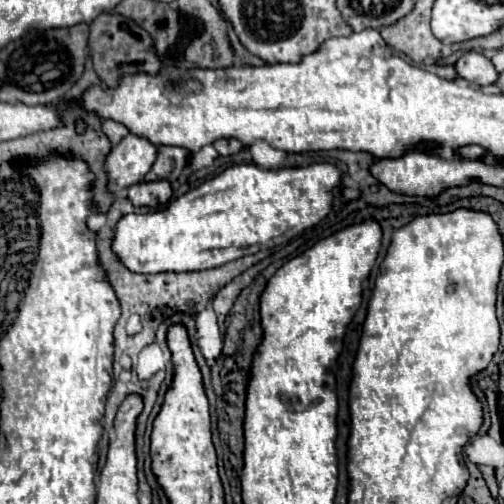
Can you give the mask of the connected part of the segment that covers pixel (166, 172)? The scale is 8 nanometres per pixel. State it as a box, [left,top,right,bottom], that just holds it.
[145,146,189,182]

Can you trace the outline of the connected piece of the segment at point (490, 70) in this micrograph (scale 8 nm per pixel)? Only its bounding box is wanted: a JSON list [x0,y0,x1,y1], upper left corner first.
[455,52,499,86]

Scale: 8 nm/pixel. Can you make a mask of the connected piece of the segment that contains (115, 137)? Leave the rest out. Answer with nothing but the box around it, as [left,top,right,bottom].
[103,120,129,146]

